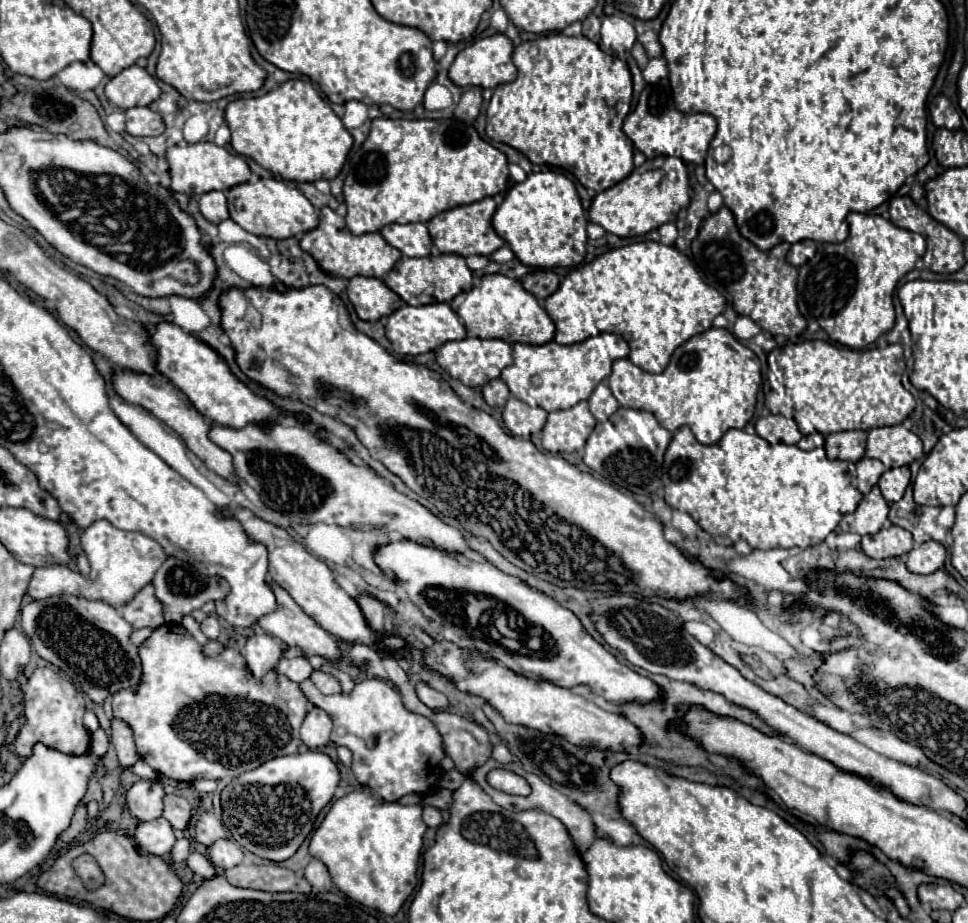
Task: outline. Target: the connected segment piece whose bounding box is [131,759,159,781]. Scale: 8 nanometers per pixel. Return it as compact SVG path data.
M139 759L131 769L136 775L145 780L153 781L159 778L159 774L153 771L142 759Z

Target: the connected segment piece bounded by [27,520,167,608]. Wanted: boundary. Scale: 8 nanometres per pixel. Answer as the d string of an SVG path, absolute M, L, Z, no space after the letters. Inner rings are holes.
M97 520L87 530L83 530L81 548L91 564L89 578L75 574L71 568L67 568L63 564L35 568L27 594L33 600L43 600L49 596L59 596L59 594L75 594L75 596L85 596L89 600L103 600L103 602L119 608L119 606L127 604L145 584L149 584L153 580L155 572L159 570L159 566L167 560L167 556L157 540L153 540L145 534L139 534L139 532L119 530L107 520Z

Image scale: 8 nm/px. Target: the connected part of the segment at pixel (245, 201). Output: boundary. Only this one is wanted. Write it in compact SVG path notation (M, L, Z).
M259 178L255 184L253 182L237 184L225 194L227 194L231 220L235 220L243 230L255 236L267 236L267 238L281 240L281 238L291 238L297 234L305 234L319 224L317 210L291 181Z

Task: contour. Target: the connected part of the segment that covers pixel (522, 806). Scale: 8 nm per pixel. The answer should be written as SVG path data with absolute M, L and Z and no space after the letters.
M487 758L487 762L485 764L481 764L481 766L475 766L473 770L471 770L471 778L493 798L493 802L495 804L499 804L499 806L503 806L505 810L515 810L515 812L521 812L521 810L529 810L529 808L539 808L539 810L543 810L543 812L547 812L547 814L551 814L551 816L555 816L555 818L559 818L563 824L565 824L565 828L567 828L567 832L569 832L569 836L571 836L571 840L573 840L573 844L577 846L577 850L579 852L585 852L589 846L591 846L591 842L595 840L595 826L593 826L593 820L591 820L591 816L581 808L581 806L577 806L575 802L571 802L567 796L563 796L559 790L555 790L553 786L549 786L549 784L545 784L539 776L535 776L535 774L529 774L529 772L525 772L517 762L511 762L511 768L517 768L517 774L521 774L529 784L531 784L531 788L533 788L533 794L531 796L527 796L527 798L521 798L521 796L509 796L509 794L505 794L505 792L499 792L499 790L493 790L489 784L487 784L487 780L485 780L485 776L487 776L487 772L491 770L491 768L499 768L501 764L497 762L497 760L493 760L493 758Z

